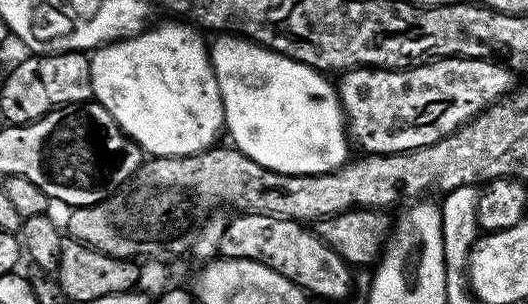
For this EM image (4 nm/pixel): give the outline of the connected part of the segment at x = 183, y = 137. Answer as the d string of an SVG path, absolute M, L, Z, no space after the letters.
M180 20L168 21L172 22L164 22L161 26L149 25L131 38L109 42L91 51L88 59L92 98L99 106L106 108L110 116L114 116L120 131L133 144L153 158L200 154L217 145L219 138L216 137L224 130L222 92L218 92L218 80L214 76L206 42L200 39L201 31L191 25L183 26Z

